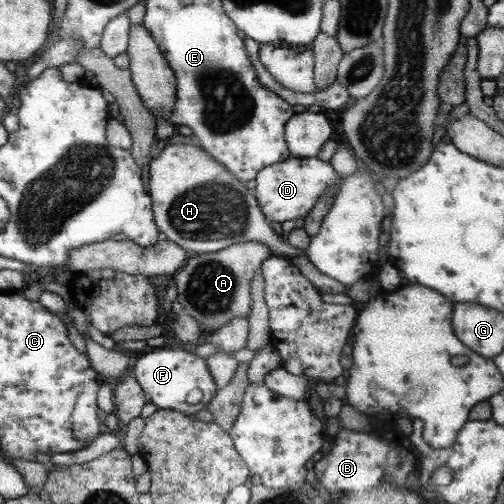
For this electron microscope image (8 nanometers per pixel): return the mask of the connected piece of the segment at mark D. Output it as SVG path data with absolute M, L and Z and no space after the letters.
M291 156L288 160L263 168L255 180L254 192L267 219L281 223L308 216L319 204L318 198L324 193L332 193L332 197L336 198L340 185L344 184L344 176L335 170L331 162L323 161L318 156L301 159Z

